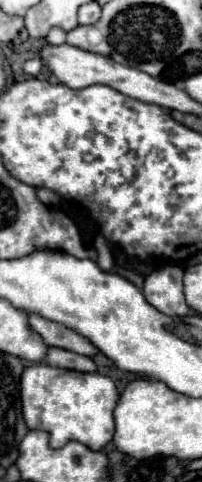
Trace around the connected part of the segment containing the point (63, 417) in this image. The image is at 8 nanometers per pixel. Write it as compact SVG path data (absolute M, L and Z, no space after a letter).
M34 364L22 372L20 400L26 426L30 430L48 432L52 448L60 448L66 442L76 440L92 450L102 450L112 440L112 410L118 402L118 390L108 376L98 372L84 374L50 364Z

